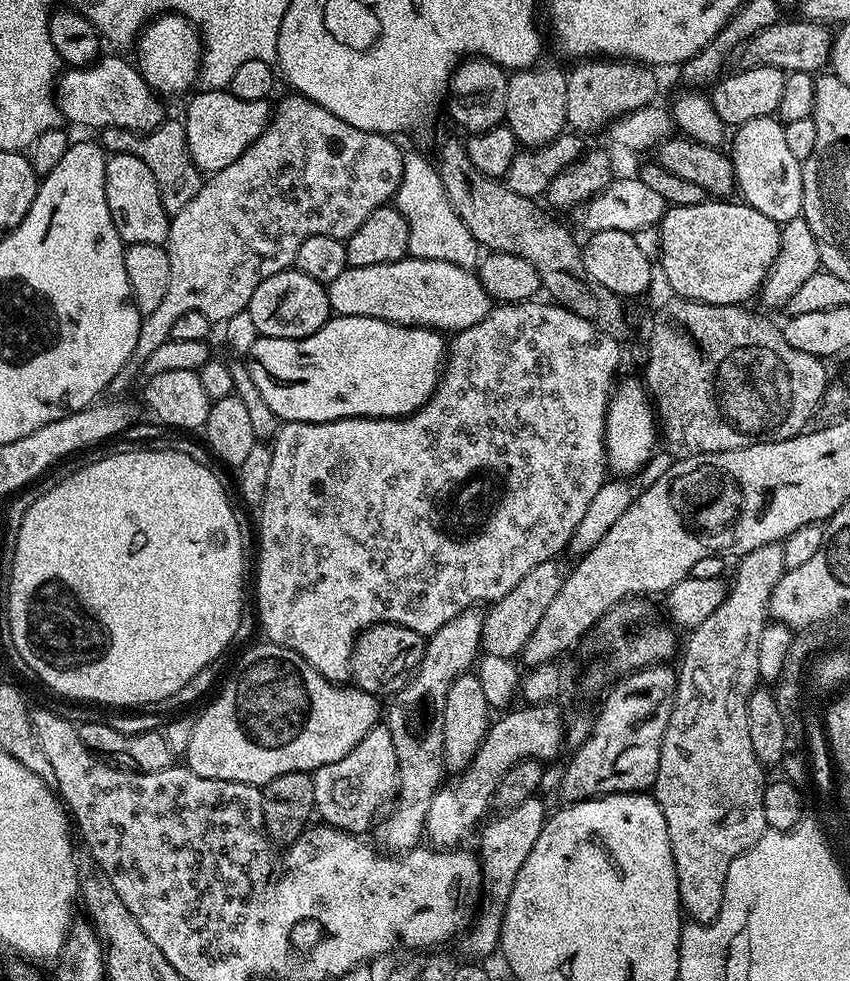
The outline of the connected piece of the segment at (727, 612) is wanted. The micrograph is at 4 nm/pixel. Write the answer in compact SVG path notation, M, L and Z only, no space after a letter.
M767 544L758 550L747 552L739 561L739 564L740 570L736 574L736 582L731 583L728 597L724 599L722 606L718 606L718 610L714 610L714 614L710 614L710 618L706 618L706 622L702 622L698 627L691 629L689 636L692 637L689 638L688 649L684 652L684 669L679 669L678 672L678 683L674 693L672 712L668 716L666 730L662 738L658 774L654 785L655 802L662 810L662 814L668 823L670 850L674 854L676 873L678 874L680 907L683 915L693 924L710 924L718 918L718 910L722 910L726 870L730 870L730 862L734 862L734 858L738 858L738 854L750 850L750 846L754 846L754 842L758 842L758 838L762 838L762 834L768 828L766 810L762 810L762 798L764 797L764 785L766 783L765 769L760 765L754 754L754 746L750 746L750 730L746 730L746 710L748 709L748 698L753 692L757 691L758 684L756 682L758 683L761 679L759 674L759 640L766 625L768 594L770 589L784 577L786 571L783 547L780 544Z

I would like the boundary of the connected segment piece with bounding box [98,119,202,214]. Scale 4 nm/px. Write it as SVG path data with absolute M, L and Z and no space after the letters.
M169 119L161 128L153 132L132 132L129 128L102 128L98 132L98 143L105 153L134 154L134 158L142 158L146 166L150 166L150 174L154 174L154 182L158 182L158 190L165 208L175 214L198 194L202 183L202 174L190 158L190 150L186 142L186 130L179 119Z

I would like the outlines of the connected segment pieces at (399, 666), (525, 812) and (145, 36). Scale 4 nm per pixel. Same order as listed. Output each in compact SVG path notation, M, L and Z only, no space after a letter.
M401 624L369 625L352 641L352 653L348 658L351 683L363 692L395 693L401 687L405 677L415 673L416 667L420 665L425 643L425 637L419 632L410 630Z
M540 798L522 802L513 812L499 817L497 824L492 824L480 836L478 856L482 861L482 871L486 881L486 892L503 906L510 898L510 890L514 890L514 878L518 878L518 870L522 870L522 862L526 862L526 854L538 842L538 834L544 829L546 811Z
M165 14L157 17L143 29L138 40L140 48L139 71L144 81L157 93L182 92L194 84L202 59L202 42L196 30L183 17Z

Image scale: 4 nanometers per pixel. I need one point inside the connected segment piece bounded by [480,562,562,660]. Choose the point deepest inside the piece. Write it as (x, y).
(507, 626)

